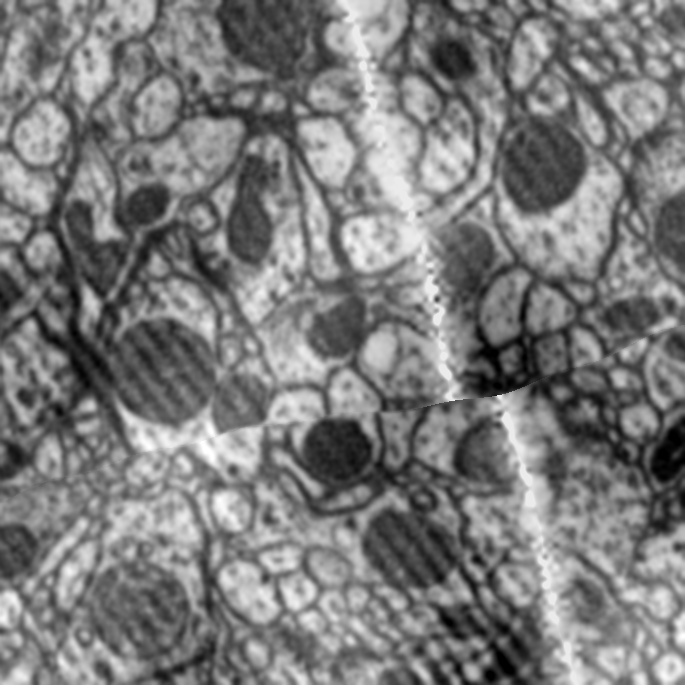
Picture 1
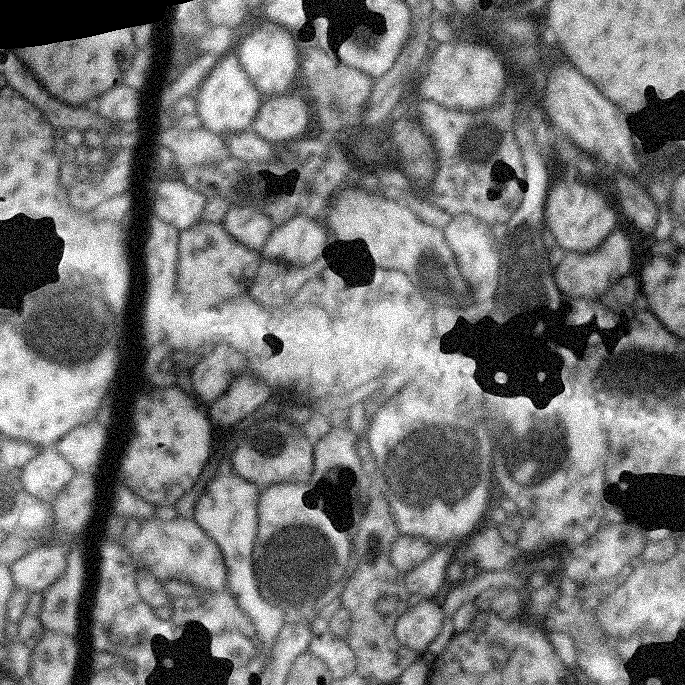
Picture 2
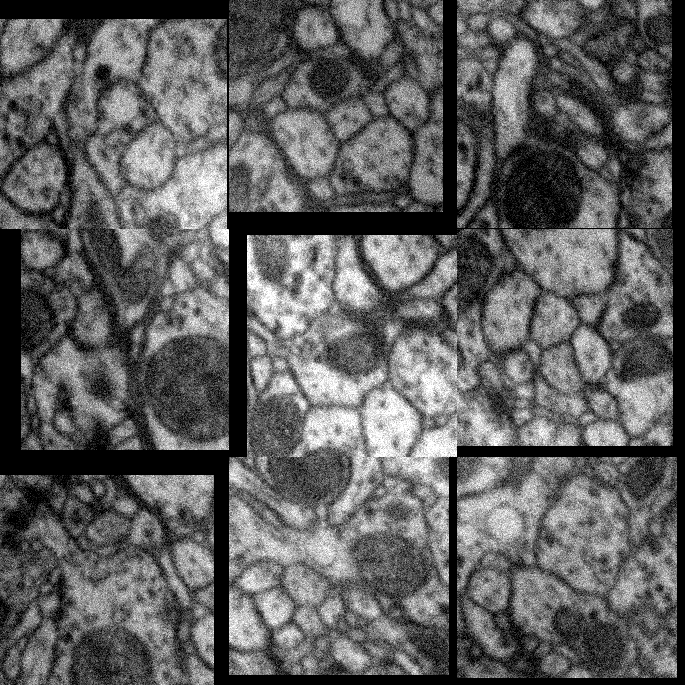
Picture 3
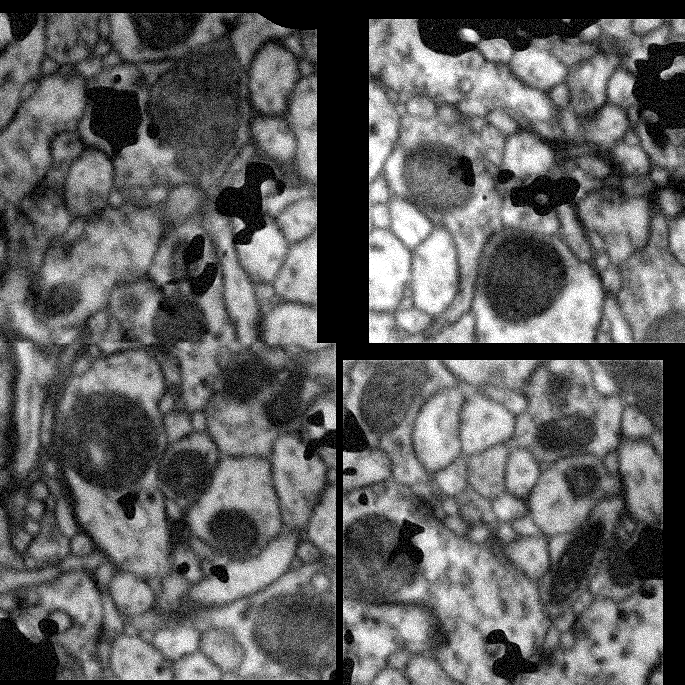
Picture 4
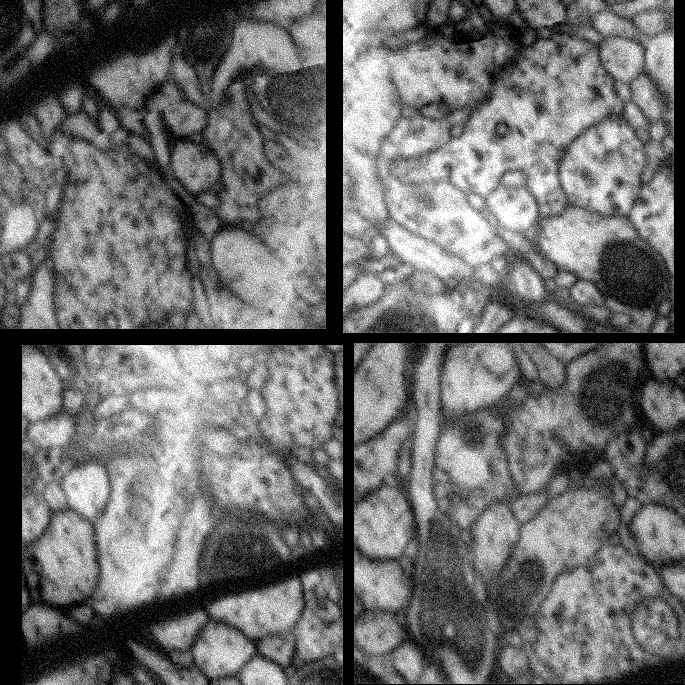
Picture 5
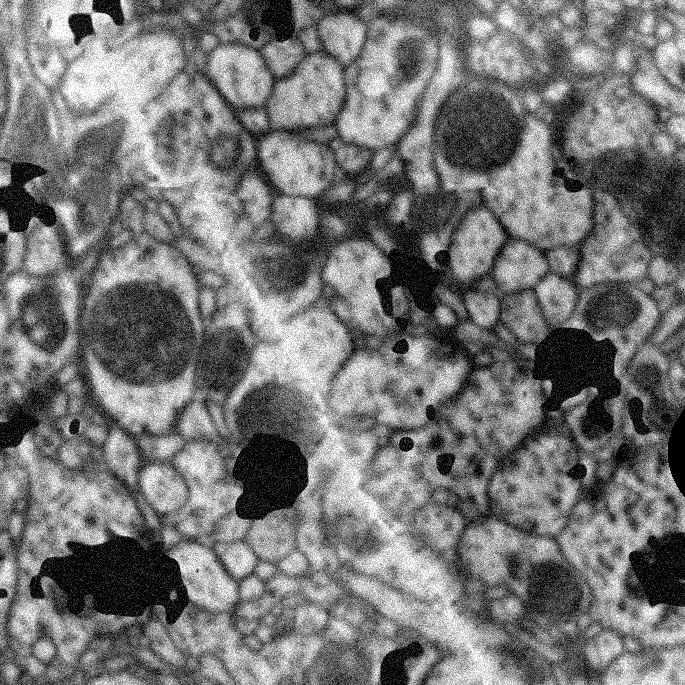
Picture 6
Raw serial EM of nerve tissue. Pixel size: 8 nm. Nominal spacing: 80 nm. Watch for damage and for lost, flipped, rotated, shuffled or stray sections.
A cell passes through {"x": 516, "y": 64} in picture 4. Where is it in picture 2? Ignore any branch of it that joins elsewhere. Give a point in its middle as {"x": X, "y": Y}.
{"x": 121, "y": 105}

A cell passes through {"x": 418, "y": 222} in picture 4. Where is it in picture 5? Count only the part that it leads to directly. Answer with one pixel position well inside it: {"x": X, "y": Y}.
{"x": 87, "y": 489}

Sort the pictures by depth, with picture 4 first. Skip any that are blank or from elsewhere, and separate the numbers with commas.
4, 1, 3, 6, 5, 2

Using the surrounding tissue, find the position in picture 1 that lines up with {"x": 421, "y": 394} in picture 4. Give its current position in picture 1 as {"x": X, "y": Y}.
{"x": 480, "y": 277}

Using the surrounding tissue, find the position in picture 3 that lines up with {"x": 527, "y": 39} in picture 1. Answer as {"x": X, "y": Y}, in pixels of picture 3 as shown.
{"x": 509, "y": 60}

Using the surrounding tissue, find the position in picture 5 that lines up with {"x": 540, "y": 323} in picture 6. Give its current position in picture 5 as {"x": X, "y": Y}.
{"x": 553, "y": 5}

